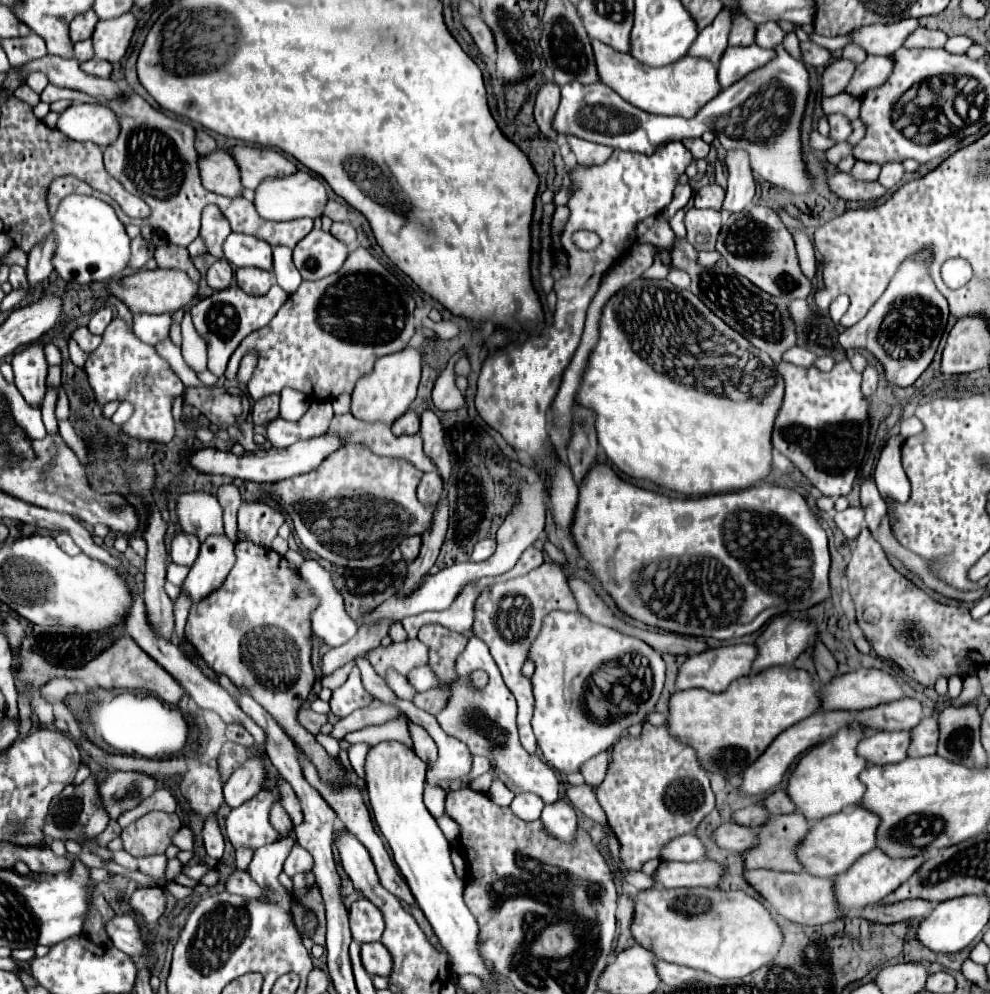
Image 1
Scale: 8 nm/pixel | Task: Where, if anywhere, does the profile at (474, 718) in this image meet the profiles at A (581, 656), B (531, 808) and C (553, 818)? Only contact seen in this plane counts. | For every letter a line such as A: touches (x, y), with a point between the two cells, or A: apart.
A: touches (548, 764)
B: touches (534, 794)
C: touches (554, 801)

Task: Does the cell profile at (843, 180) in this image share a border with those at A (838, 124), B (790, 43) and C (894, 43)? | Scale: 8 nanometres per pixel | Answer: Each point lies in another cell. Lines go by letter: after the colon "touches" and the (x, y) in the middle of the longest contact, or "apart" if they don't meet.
A: apart
B: apart
C: apart

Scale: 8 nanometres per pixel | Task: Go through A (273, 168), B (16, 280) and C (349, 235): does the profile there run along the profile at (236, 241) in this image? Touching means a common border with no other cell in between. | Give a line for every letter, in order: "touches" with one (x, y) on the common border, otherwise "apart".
A: apart
B: apart
C: apart

